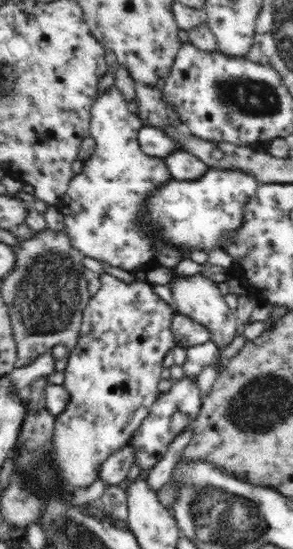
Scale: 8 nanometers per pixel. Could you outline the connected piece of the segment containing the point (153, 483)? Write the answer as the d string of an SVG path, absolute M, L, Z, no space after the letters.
M188 426L173 439L166 453L160 461L150 470L146 482L152 489L161 491L166 487L166 483L171 480L173 468L180 461L182 451L188 445L192 437L193 426Z

